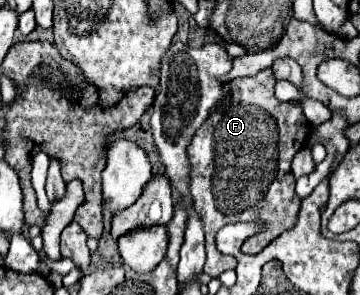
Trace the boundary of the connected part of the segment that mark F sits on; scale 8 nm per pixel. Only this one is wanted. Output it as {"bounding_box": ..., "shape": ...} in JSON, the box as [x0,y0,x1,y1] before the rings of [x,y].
{"bounding_box":[188,68,310,278],"shape":[[[266,68],[256,76],[232,80],[226,86],[230,98],[210,112],[210,118],[198,128],[188,146],[192,164],[190,192],[194,196],[194,206],[202,216],[206,234],[204,272],[212,278],[236,268],[236,260],[216,248],[214,236],[222,226],[236,222],[262,224],[262,232],[256,232],[242,244],[244,254],[258,254],[270,240],[296,222],[300,198],[294,192],[296,180],[290,162],[302,144],[306,146],[310,122],[300,106],[276,100],[274,82],[272,68]]]}

